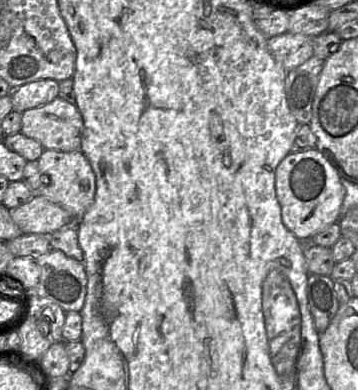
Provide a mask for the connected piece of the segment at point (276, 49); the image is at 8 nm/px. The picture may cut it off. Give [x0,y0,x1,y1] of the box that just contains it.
[267,32,314,71]

